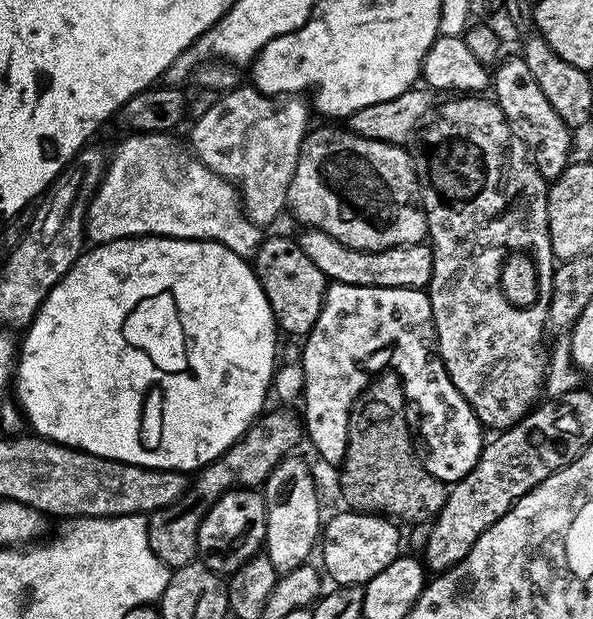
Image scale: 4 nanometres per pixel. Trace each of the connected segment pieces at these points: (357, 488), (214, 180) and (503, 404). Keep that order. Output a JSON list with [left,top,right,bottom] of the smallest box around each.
[[338,370,448,522],[86,132,262,257],[414,94,556,430]]

